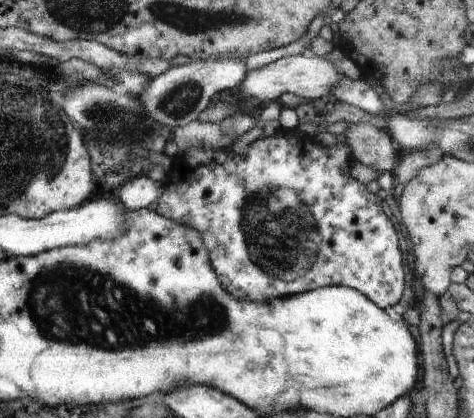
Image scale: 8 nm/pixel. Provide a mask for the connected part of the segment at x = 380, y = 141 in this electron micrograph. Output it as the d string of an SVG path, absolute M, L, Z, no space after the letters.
M368 122L351 123L345 133L346 144L352 148L357 161L372 166L379 173L393 174L396 152L391 137Z

